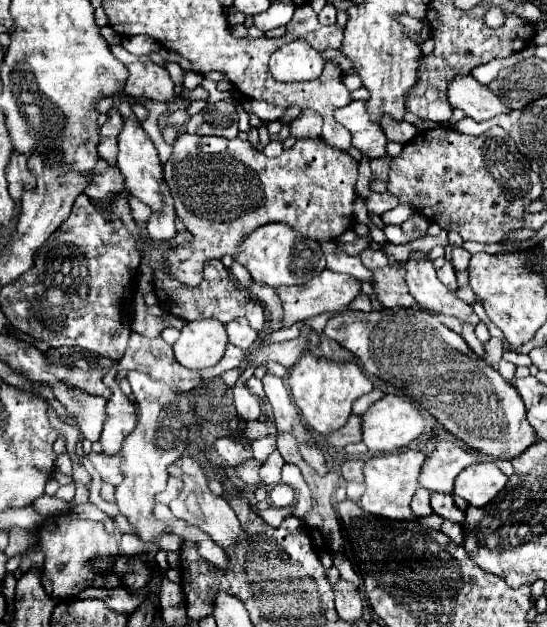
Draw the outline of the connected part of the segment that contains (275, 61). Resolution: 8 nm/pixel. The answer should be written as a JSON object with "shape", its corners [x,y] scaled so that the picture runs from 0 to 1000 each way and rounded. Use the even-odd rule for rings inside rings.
{"shape":[[[552,62],[519,72],[495,88],[492,97],[494,115],[508,131],[574,128],[589,118],[589,108],[592,96],[585,83]]]}

